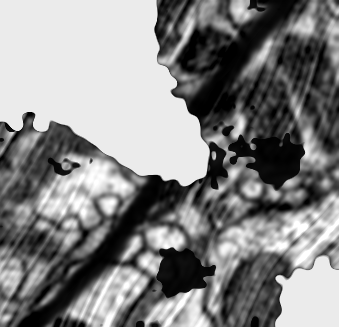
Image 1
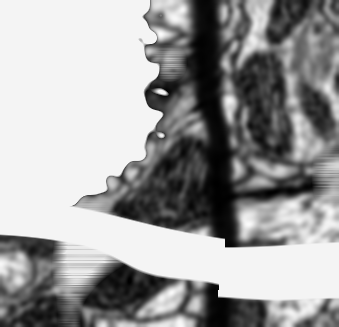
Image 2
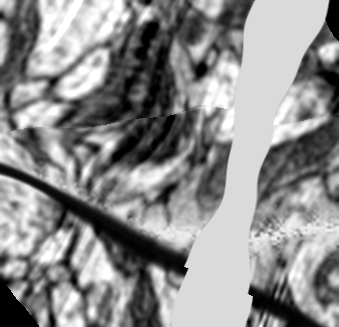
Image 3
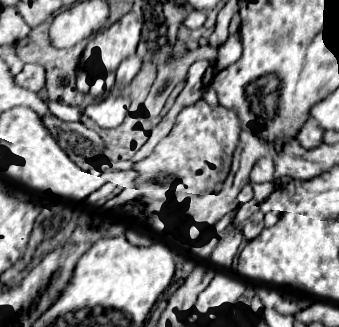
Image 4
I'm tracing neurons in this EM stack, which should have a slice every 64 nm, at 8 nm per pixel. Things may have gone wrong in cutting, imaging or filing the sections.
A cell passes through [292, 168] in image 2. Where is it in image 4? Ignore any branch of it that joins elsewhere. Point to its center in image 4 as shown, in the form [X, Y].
[265, 173]

